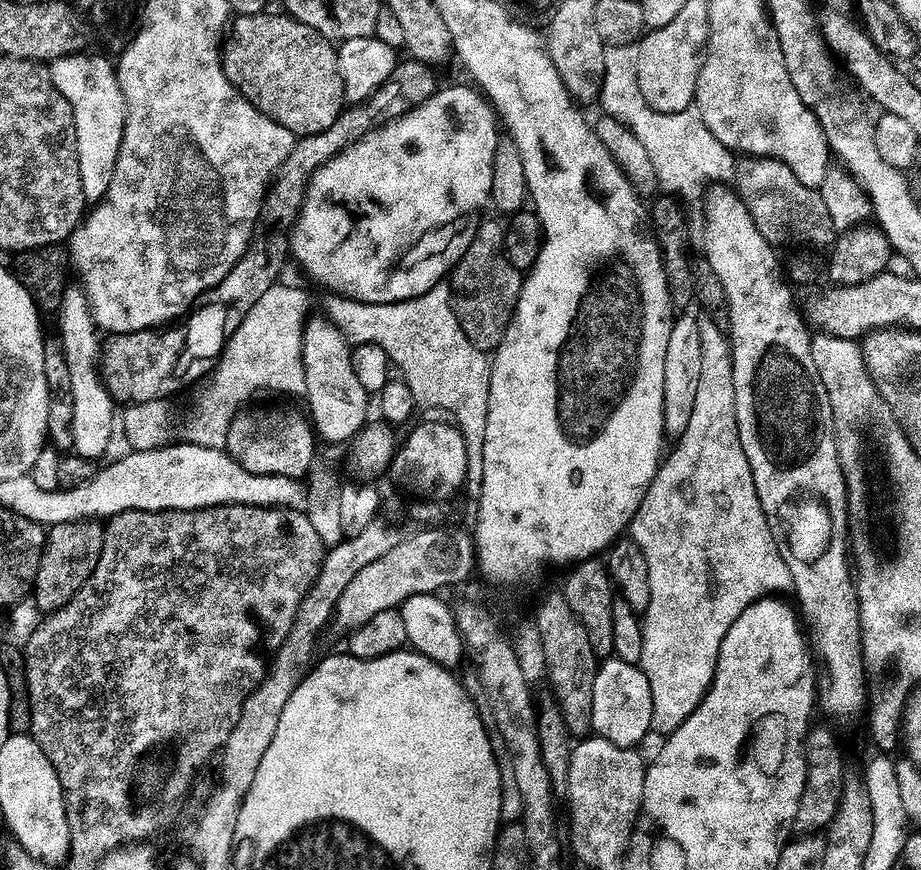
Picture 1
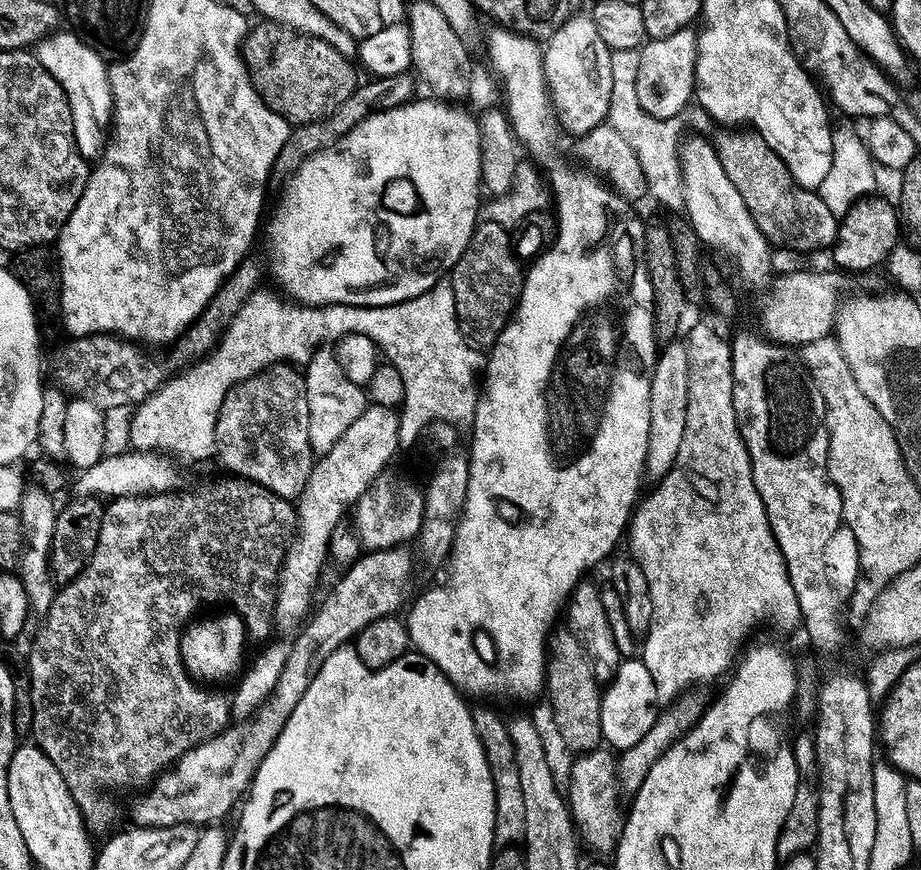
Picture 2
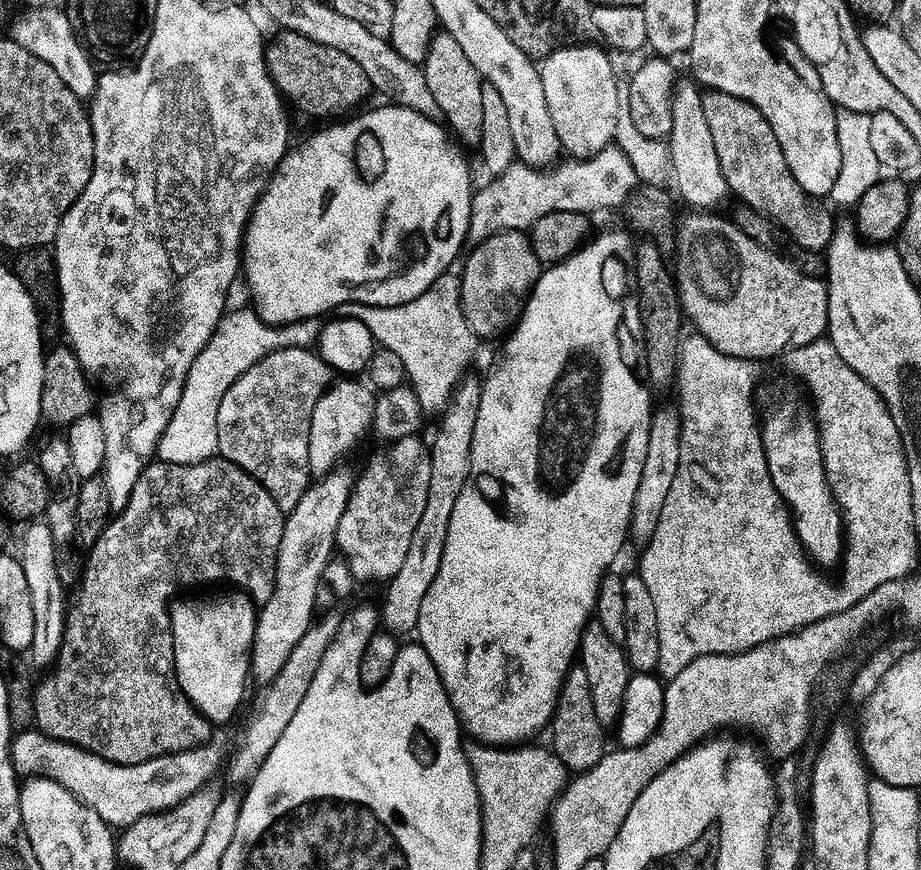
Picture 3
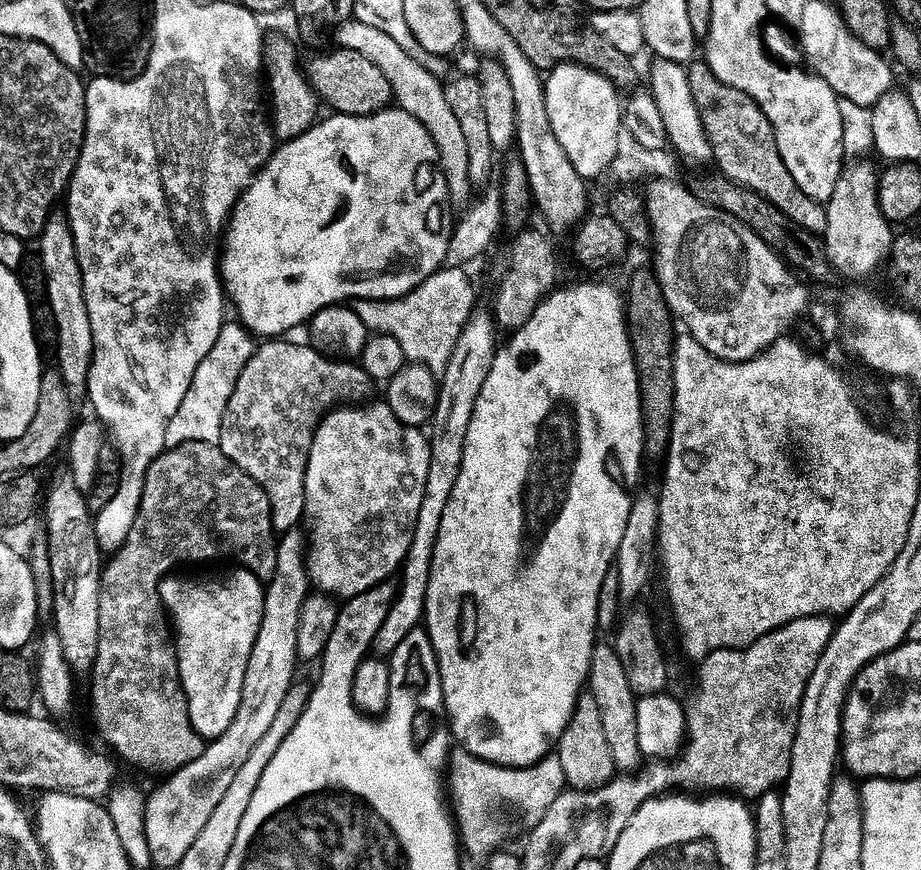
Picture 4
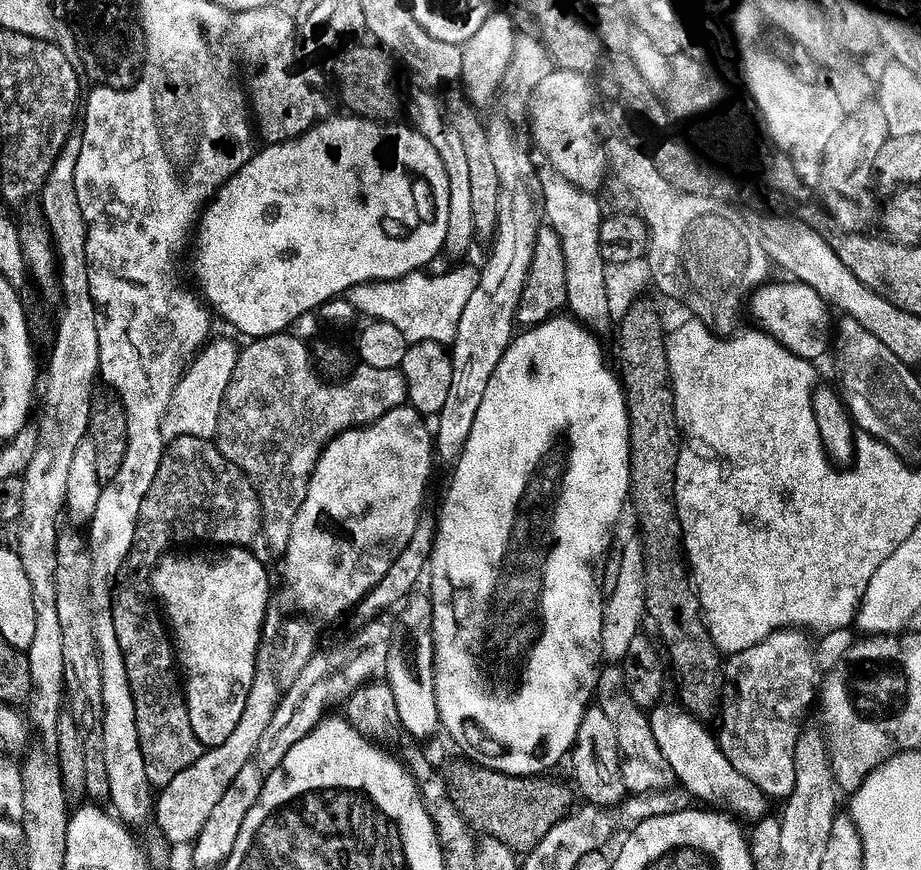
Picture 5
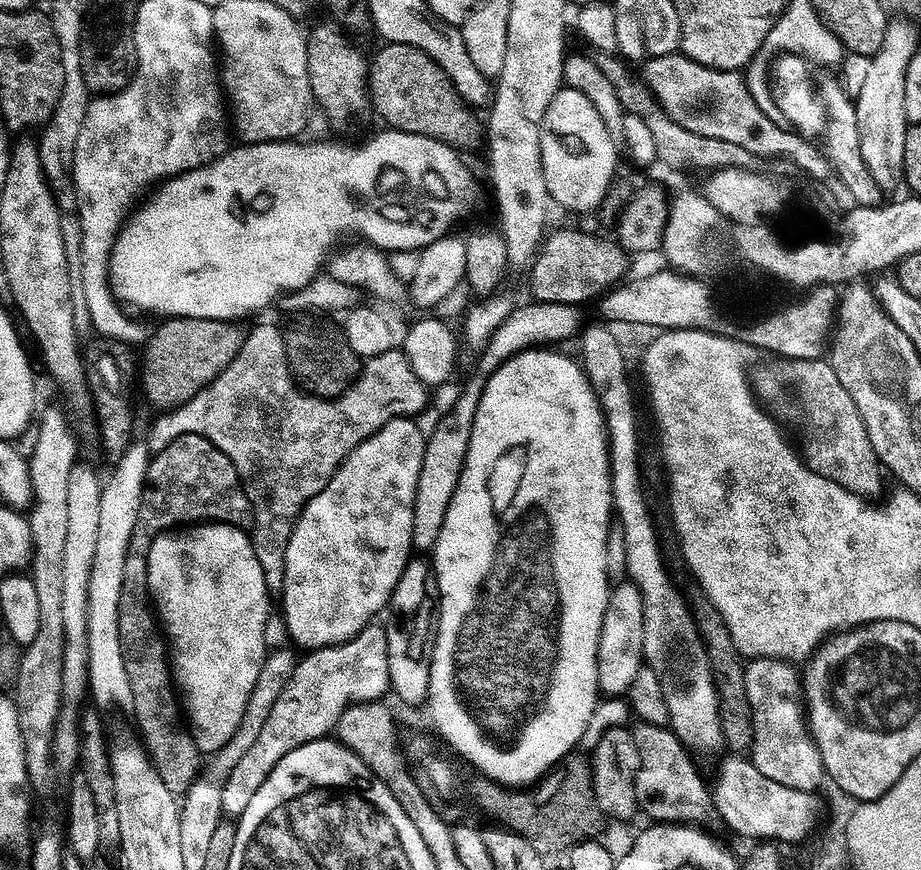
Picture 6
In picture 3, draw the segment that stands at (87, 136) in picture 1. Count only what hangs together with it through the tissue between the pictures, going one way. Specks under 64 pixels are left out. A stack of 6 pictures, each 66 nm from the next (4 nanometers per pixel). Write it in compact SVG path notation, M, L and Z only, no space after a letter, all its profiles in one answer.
M31 7L26 10L19 22L16 21L11 25L10 38L23 49L30 51L35 57L41 58L48 66L54 66L54 71L60 75L62 82L66 82L66 86L70 86L70 90L74 90L74 94L79 100L88 102L98 92L98 68L85 51L83 44L80 42L76 34L75 28L72 26L71 17L60 8L54 7Z

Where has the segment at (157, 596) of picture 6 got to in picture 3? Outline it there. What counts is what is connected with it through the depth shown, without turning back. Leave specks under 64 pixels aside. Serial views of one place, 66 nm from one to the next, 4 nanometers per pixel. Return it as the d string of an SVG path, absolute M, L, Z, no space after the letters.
M236 590L233 596L220 596L209 604L199 604L196 600L177 599L171 605L172 630L170 643L174 646L176 659L176 682L181 693L188 695L187 703L196 708L213 726L228 724L236 716L244 691L250 685L252 670L252 647L256 641L256 621L258 605L251 596Z

